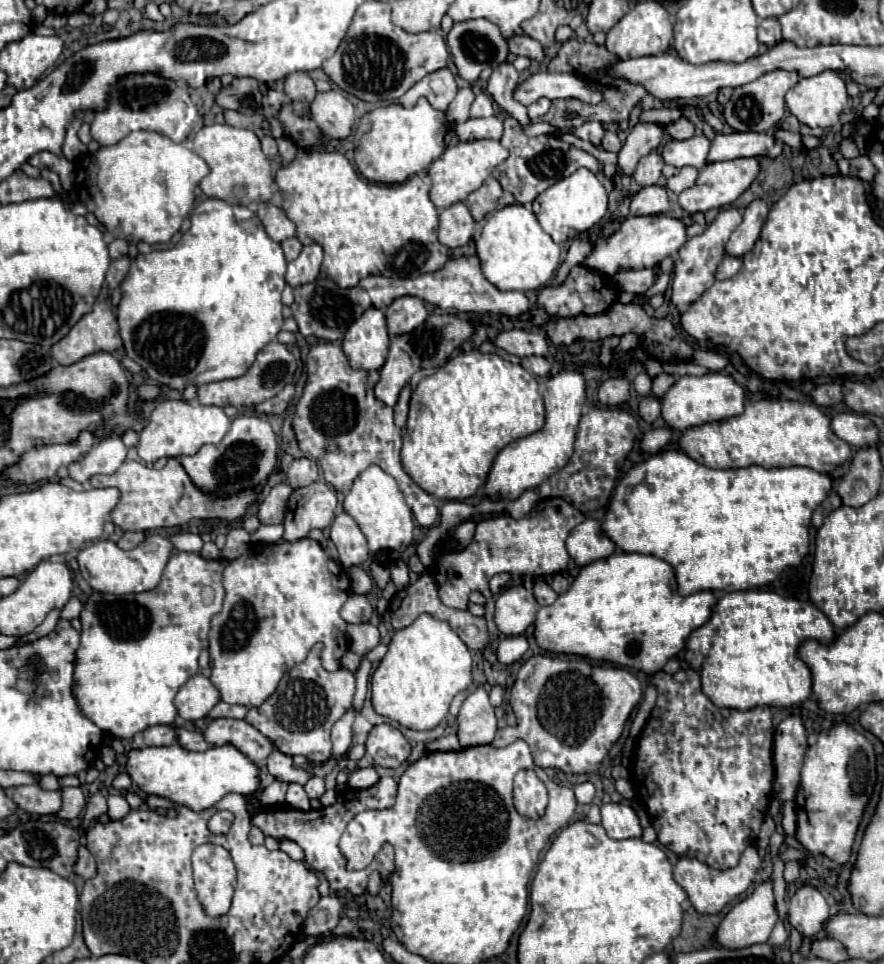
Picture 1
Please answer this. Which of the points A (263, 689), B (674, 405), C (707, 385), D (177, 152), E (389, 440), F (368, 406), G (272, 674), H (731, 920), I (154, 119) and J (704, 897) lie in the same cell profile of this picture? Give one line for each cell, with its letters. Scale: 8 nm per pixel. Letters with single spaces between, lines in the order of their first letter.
A G
B C
D
E F
H
I
J

